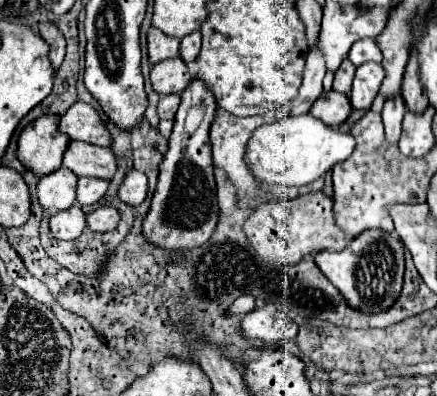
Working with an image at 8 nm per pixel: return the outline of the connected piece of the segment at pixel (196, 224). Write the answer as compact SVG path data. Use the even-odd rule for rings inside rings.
M195 78L181 94L181 106L175 116L173 134L169 138L169 150L163 156L157 188L151 200L151 208L143 218L143 238L163 250L181 252L201 246L217 226L217 190L215 190L215 176L213 176L213 162L211 162L211 142L209 142L209 126L215 118L217 102L213 92ZM191 108L201 108L201 122L189 130L187 116Z

